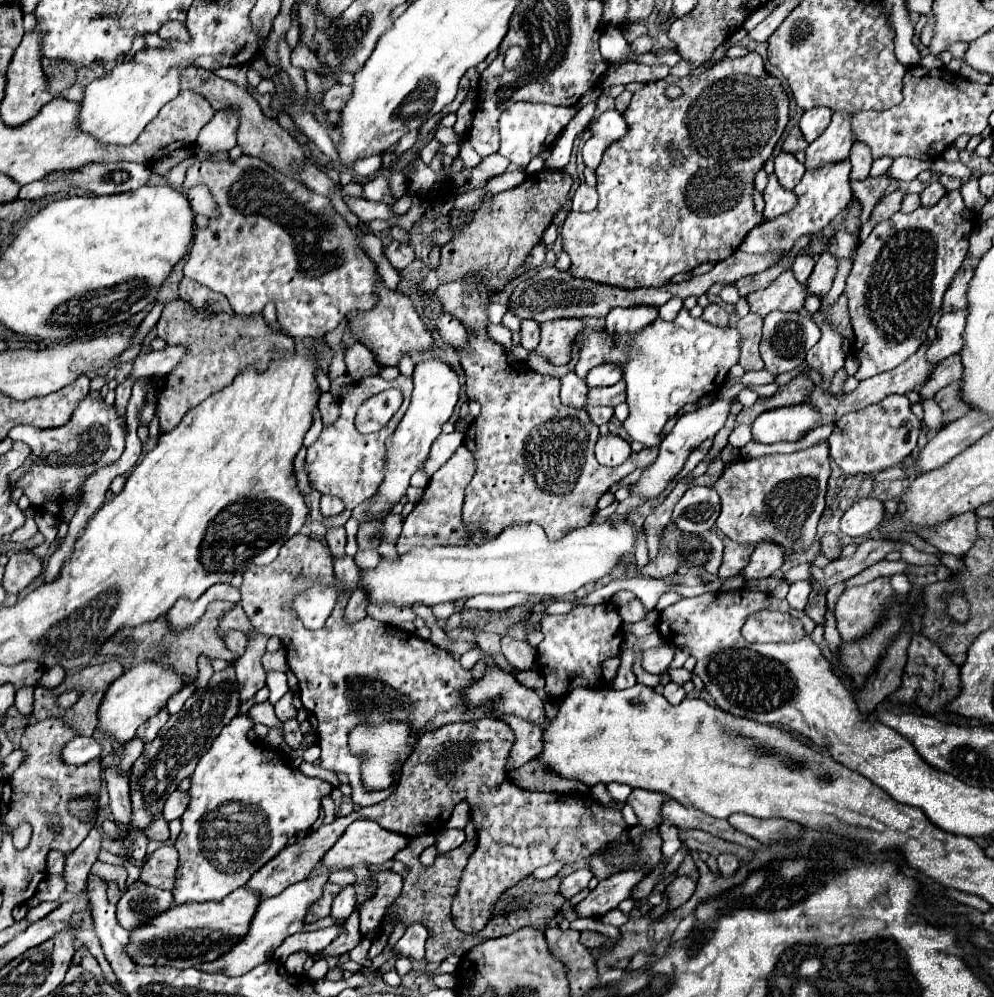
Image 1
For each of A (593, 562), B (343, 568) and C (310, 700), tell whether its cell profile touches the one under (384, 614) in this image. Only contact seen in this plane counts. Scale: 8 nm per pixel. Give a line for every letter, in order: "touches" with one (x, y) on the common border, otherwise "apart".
A: touches (390, 603)
B: apart
C: touches (380, 621)

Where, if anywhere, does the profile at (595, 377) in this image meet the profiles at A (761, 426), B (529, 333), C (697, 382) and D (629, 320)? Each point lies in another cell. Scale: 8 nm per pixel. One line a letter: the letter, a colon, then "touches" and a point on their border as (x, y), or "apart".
A: apart
B: apart
C: touches (606, 363)
D: apart

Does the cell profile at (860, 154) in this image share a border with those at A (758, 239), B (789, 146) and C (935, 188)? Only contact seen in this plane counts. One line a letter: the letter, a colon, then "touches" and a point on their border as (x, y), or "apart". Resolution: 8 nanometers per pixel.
A: touches (851, 168)
B: apart
C: apart

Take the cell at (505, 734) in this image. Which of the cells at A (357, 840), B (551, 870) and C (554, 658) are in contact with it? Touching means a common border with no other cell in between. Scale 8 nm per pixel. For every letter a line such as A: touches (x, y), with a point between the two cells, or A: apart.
A: touches (372, 821)
B: touches (548, 864)
C: apart

